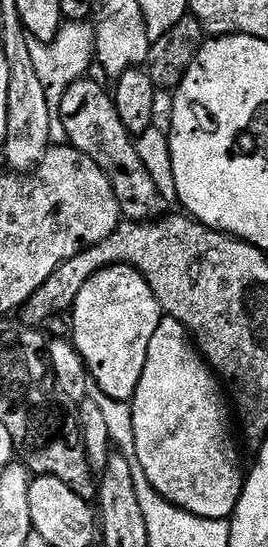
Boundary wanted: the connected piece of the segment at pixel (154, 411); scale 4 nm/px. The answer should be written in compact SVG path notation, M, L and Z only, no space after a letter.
M164 317L157 324L157 332L153 332L153 340L149 340L149 356L145 356L145 372L141 372L141 384L137 384L137 392L135 397L131 399L129 405L131 408L131 423L129 434L135 437L135 454L134 461L137 463L138 469L145 472L145 476L149 480L149 484L155 491L175 506L180 506L185 512L189 512L198 518L208 518L209 520L227 520L234 514L239 497L243 491L243 483L245 481L244 467L239 467L239 450L235 447L235 442L231 439L231 434L227 431L227 426L223 423L223 398L220 383L217 381L216 375L210 366L207 365L202 354L199 353L194 341L189 337L187 329L177 320Z

